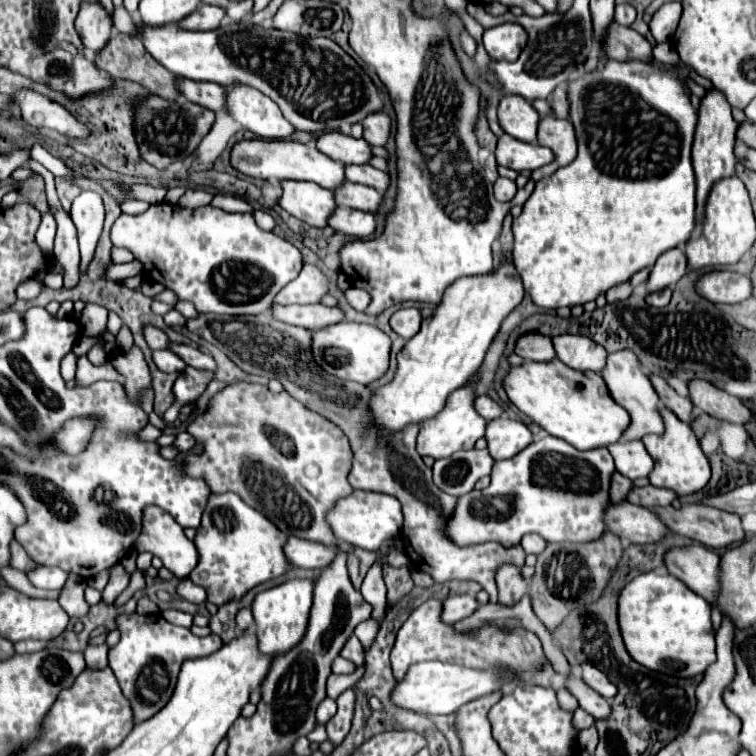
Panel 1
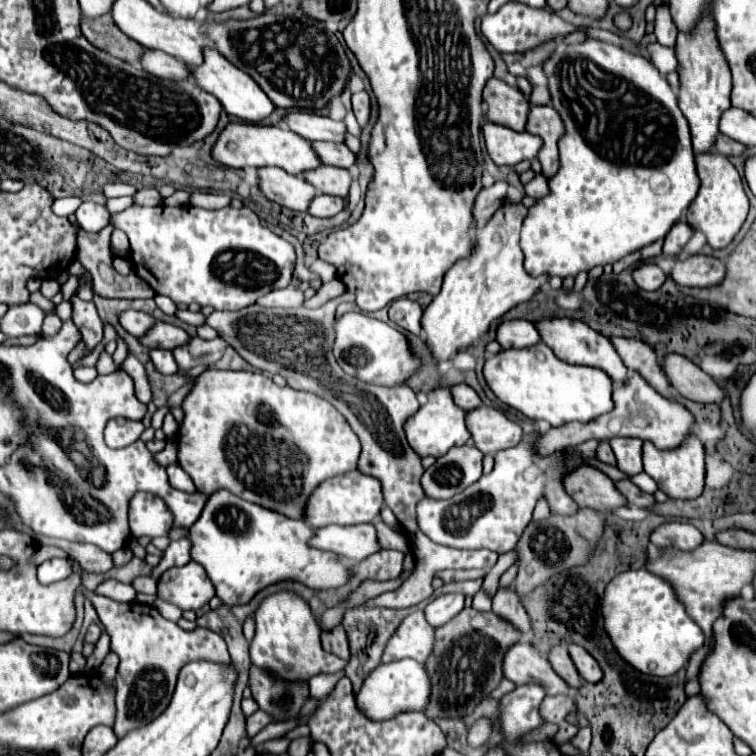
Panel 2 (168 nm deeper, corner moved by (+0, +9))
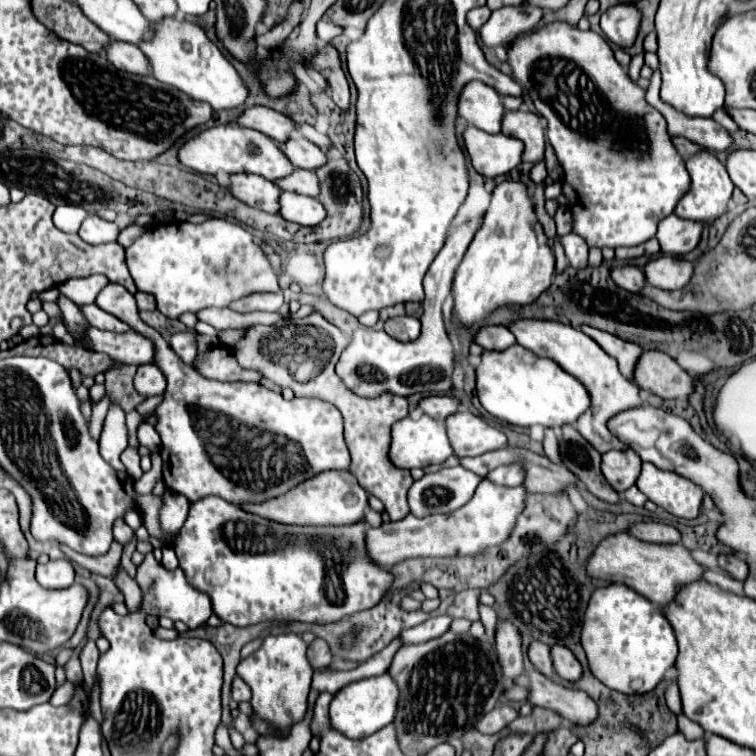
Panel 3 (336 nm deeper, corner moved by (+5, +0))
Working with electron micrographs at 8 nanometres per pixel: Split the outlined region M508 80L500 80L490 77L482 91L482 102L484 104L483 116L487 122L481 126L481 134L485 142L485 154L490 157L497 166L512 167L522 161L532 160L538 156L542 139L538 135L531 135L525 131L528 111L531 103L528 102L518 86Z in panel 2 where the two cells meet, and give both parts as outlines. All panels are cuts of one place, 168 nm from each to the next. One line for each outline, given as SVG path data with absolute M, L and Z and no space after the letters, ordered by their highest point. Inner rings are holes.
M490 77L482 91L483 116L491 123L499 123L514 131L524 131L531 103L518 86L508 80Z
M487 121L481 126L485 142L485 154L497 166L512 167L538 156L542 139L528 131L514 131L499 123Z

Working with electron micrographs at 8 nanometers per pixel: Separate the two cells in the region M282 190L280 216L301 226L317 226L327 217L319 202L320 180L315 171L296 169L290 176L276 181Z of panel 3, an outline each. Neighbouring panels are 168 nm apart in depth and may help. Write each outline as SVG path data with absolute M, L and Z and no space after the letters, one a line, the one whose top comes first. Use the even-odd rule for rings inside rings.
M296 169L290 176L276 181L282 191L318 198L320 194L320 180L315 171Z
M282 191L279 214L289 222L309 227L321 224L327 217L327 210L318 198Z

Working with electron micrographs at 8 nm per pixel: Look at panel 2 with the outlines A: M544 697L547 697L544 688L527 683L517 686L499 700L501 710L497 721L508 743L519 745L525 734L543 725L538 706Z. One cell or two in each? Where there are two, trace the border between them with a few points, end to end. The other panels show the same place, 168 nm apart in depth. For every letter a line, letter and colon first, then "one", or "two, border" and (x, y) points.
A: one

